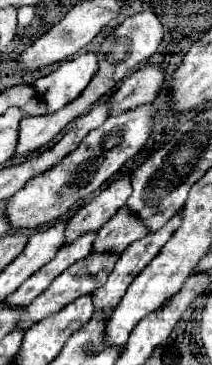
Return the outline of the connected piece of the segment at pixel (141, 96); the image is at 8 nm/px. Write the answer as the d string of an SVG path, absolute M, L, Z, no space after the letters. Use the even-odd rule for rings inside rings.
M155 63L141 65L129 77L125 77L117 91L113 93L111 115L121 115L123 111L135 109L143 103L151 103L163 89L165 69Z

